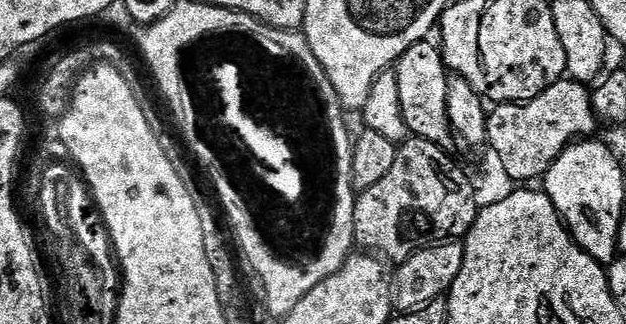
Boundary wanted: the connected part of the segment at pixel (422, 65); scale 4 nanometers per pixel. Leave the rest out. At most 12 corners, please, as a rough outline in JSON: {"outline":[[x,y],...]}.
{"outline":[[427,39],[393,72],[407,130],[446,147],[448,70]]}

